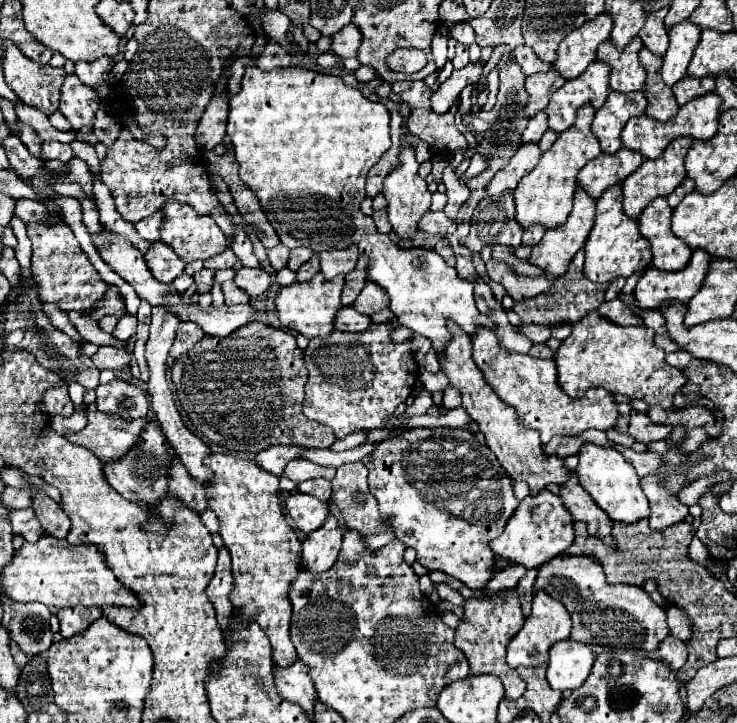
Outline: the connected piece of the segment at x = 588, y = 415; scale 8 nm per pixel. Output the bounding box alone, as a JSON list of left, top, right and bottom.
[472,328,618,444]

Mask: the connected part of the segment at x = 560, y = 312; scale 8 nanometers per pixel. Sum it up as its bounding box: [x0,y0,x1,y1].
[512,250,608,326]

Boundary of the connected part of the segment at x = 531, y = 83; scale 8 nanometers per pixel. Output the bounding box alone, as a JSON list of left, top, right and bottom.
[526,68,564,116]

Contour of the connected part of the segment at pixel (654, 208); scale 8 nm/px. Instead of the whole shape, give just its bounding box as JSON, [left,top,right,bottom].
[638,196,692,272]

